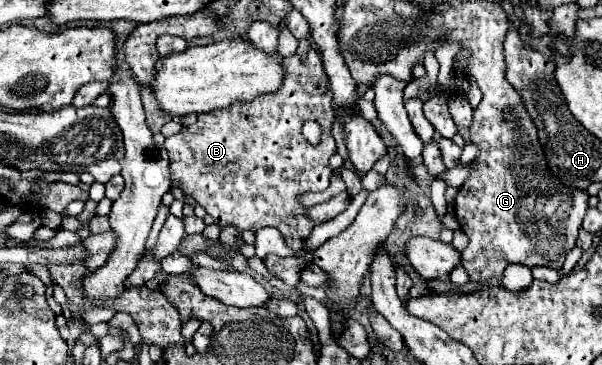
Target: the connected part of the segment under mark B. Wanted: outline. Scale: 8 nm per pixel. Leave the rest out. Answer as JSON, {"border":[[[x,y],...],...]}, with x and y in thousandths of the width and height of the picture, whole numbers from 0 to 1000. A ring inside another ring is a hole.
{"border":[[[513,137],[507,164],[497,164],[493,153],[480,153],[473,164],[477,214],[463,252],[430,263],[410,285],[390,285],[374,301],[331,312],[321,345],[274,378],[274,405],[281,416],[287,504],[297,510],[304,532],[321,537],[367,625],[387,614],[400,630],[424,636],[437,619],[457,619],[470,641],[483,685],[500,685],[507,652],[523,619],[553,603],[580,564],[580,532],[563,532],[560,542],[517,570],[497,559],[500,532],[533,526],[547,510],[547,433],[556,422],[556,378],[550,367],[556,318],[550,301],[550,247],[543,241],[547,225],[533,170],[533,148],[527,137]],[[510,329],[523,329],[533,345],[533,389],[527,400],[517,400],[500,367],[500,340]]]}

